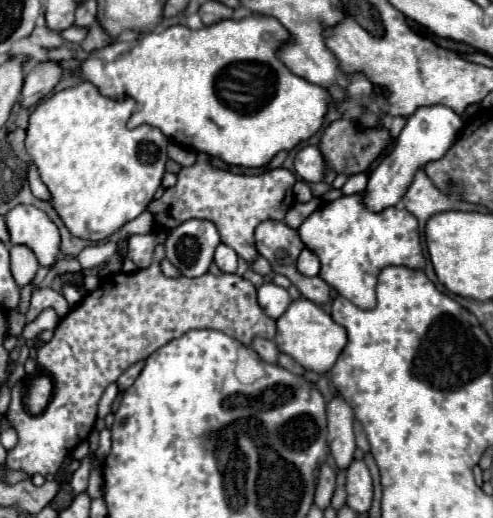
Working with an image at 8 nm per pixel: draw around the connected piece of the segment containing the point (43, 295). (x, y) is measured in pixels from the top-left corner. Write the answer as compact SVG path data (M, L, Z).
M39 288L31 296L27 318L37 318L45 308L57 310L59 312L59 318L63 318L69 312L69 306L67 306L67 302L65 302L65 298L61 294L53 292L51 288Z

